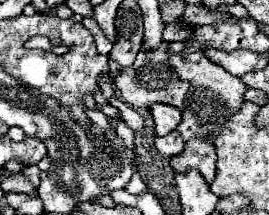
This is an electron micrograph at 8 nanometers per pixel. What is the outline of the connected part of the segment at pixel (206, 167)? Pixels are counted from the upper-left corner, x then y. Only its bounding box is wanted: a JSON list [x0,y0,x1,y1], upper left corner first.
[171,138,217,182]

